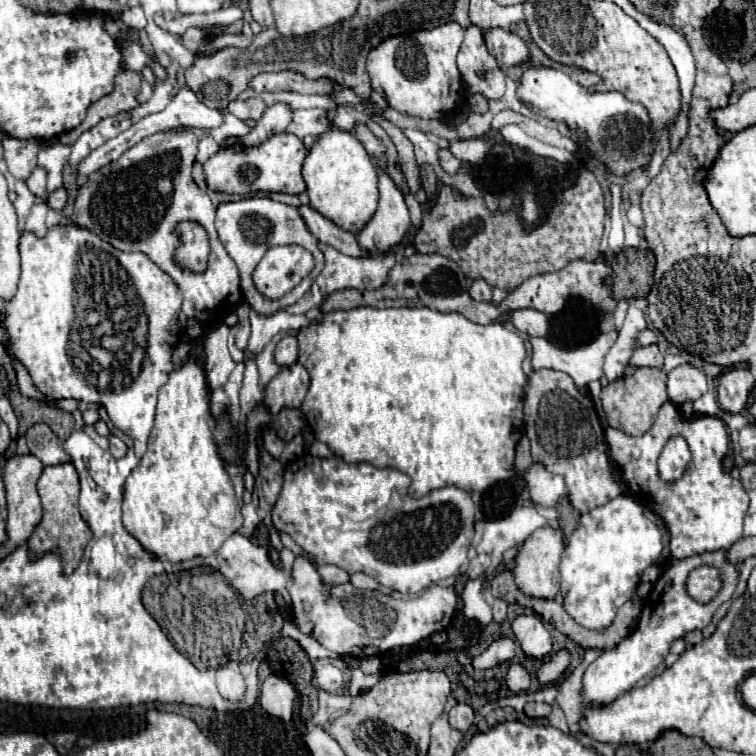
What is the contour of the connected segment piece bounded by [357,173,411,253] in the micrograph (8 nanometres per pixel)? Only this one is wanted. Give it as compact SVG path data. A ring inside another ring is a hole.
M379 173L379 193L379 207L373 219L357 235L359 247L369 253L385 253L395 247L411 227L403 195L387 173Z

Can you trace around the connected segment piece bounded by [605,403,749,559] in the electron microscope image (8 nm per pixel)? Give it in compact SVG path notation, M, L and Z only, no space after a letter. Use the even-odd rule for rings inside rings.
M665 403L659 411L655 425L641 437L625 435L619 429L609 427L605 431L611 459L621 465L623 479L631 491L631 495L653 513L665 519L667 529L671 533L671 555L675 559L693 557L705 551L729 549L737 539L743 537L743 517L749 507L747 491L723 471L721 461L729 449L727 427L717 417L693 417L683 421L679 415L679 407L673 403ZM671 437L687 439L691 449L691 463L687 465L681 479L667 483L659 477L657 459L661 449Z

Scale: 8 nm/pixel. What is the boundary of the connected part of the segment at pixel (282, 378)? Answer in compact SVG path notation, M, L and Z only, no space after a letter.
M301 363L283 367L265 387L265 405L271 413L279 413L283 407L301 407L307 389L309 373Z

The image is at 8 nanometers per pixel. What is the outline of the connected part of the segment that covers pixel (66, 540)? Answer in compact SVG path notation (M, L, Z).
M71 463L45 467L39 481L37 481L37 493L39 493L41 503L43 503L43 519L27 541L29 555L35 561L45 553L55 551L63 557L63 571L73 573L79 567L85 545L93 539L93 533L91 533L89 525L83 521L83 517L79 515L79 509L77 509L79 477L75 473L75 467Z

